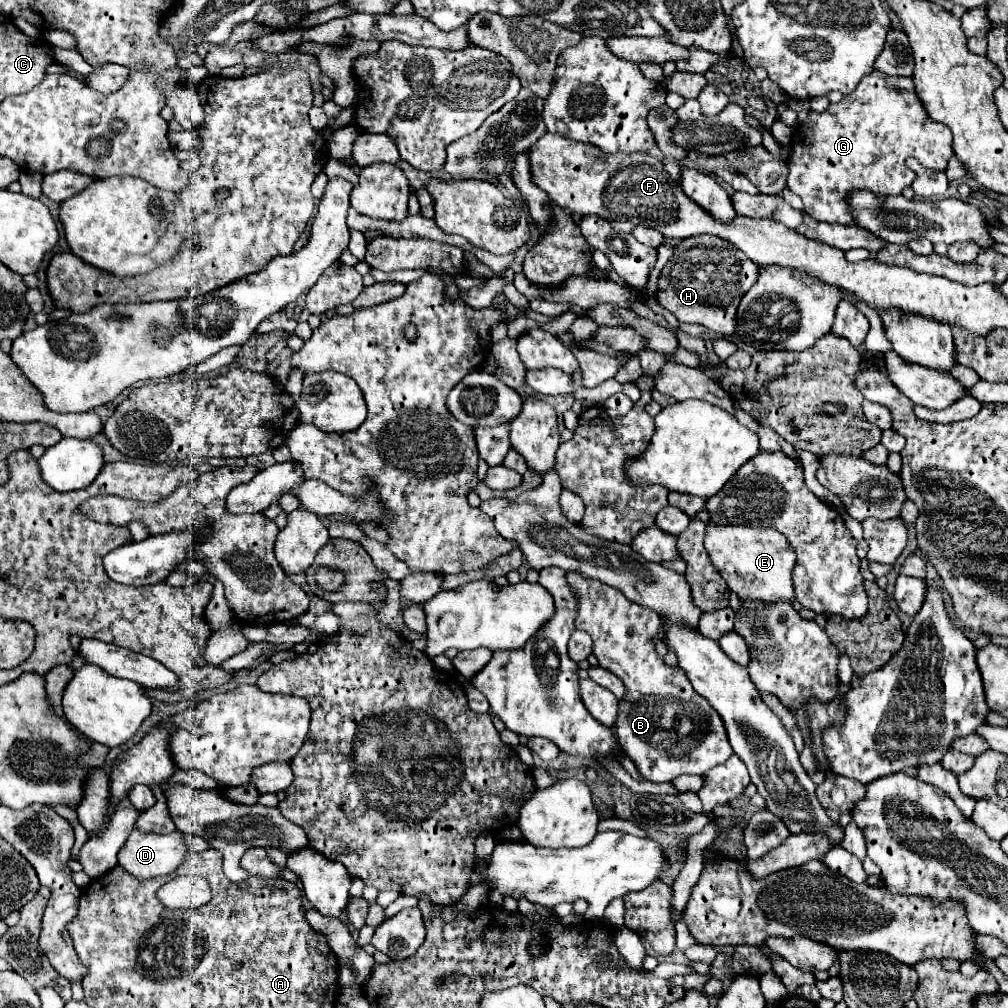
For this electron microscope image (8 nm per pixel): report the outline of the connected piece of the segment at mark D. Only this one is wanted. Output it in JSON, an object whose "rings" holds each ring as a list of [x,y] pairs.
{"rings":[[[132,831],[118,853],[118,863],[138,879],[152,879],[174,873],[188,857],[188,845],[182,831],[168,835]]]}

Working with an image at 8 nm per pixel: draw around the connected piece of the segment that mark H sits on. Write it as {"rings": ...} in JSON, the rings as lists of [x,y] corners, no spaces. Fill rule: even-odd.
{"rings":[[[696,235],[684,239],[666,267],[662,269],[660,275],[660,291],[658,291],[658,301],[680,321],[680,323],[698,323],[704,325],[720,335],[732,335],[736,331],[736,307],[738,301],[744,297],[744,291],[748,291],[756,279],[758,279],[758,265],[754,265],[740,249],[732,247],[726,239],[712,237],[712,235]]]}

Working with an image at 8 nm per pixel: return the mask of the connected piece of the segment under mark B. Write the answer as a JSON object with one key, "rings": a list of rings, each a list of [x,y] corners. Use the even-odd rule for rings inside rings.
{"rings":[[[568,571],[566,577],[580,597],[576,629],[590,633],[600,667],[618,675],[626,687],[614,731],[620,747],[636,763],[642,777],[664,783],[674,781],[682,773],[706,775],[716,765],[722,765],[734,753],[724,721],[704,697],[696,695],[684,671],[678,665],[666,665],[656,653],[654,641],[660,631],[660,615],[628,601],[622,591],[598,579],[588,579],[574,571]],[[680,707],[696,707],[696,717],[692,717],[690,709],[680,713]]]}

